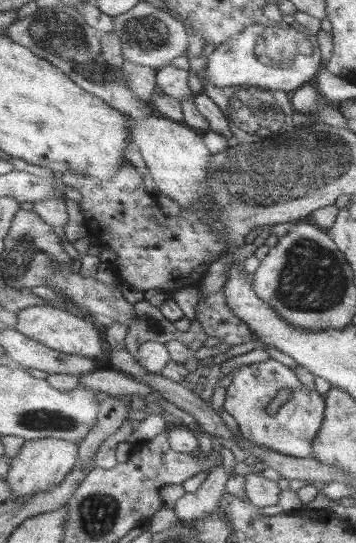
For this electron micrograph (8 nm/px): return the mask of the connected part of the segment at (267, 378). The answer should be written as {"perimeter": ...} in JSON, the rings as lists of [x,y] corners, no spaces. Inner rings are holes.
{"perimeter":[[[274,359],[242,365],[234,368],[230,375],[232,375],[232,382],[225,388],[226,399],[223,409],[234,417],[244,440],[292,457],[315,457],[312,442],[324,420],[324,395],[303,386],[292,369]],[[285,387],[292,390],[290,399],[278,409],[274,416],[269,416],[266,412],[268,403],[276,397],[279,389]]]}

